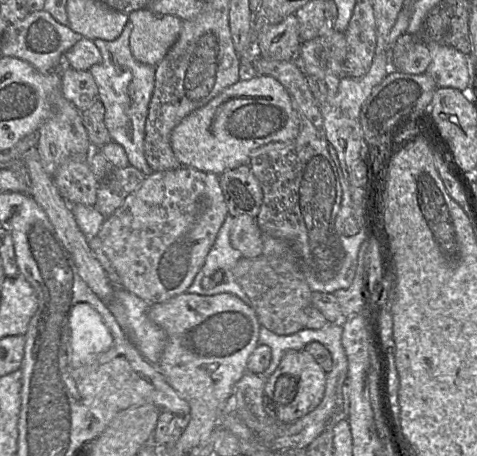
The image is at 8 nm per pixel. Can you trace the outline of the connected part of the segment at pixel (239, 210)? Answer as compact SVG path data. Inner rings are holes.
M248 164L224 171L219 175L219 182L229 214L234 217L247 214L256 218L263 191Z

